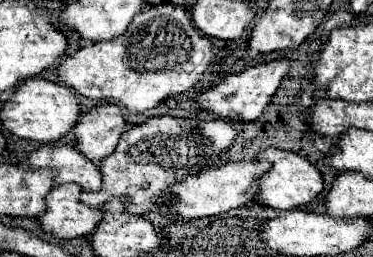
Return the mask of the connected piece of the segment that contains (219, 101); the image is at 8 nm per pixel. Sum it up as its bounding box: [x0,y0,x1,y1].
[197,59,289,123]

